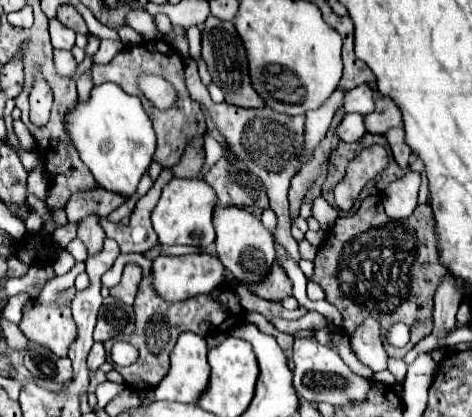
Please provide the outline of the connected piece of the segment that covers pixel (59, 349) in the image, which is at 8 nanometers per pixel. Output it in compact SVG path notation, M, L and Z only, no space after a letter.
M77 263L77 269L71 269L69 273L65 273L63 277L55 277L53 281L49 281L45 285L45 289L41 291L41 295L37 299L29 299L27 305L23 307L23 319L19 323L19 329L27 335L29 341L41 345L41 347L47 347L51 349L55 355L59 357L65 357L67 355L67 349L69 345L75 341L77 337L77 329L75 329L75 321L71 317L71 307L69 305L59 305L57 303L57 297L67 291L69 287L73 287L75 283L75 277L85 271L85 263Z

